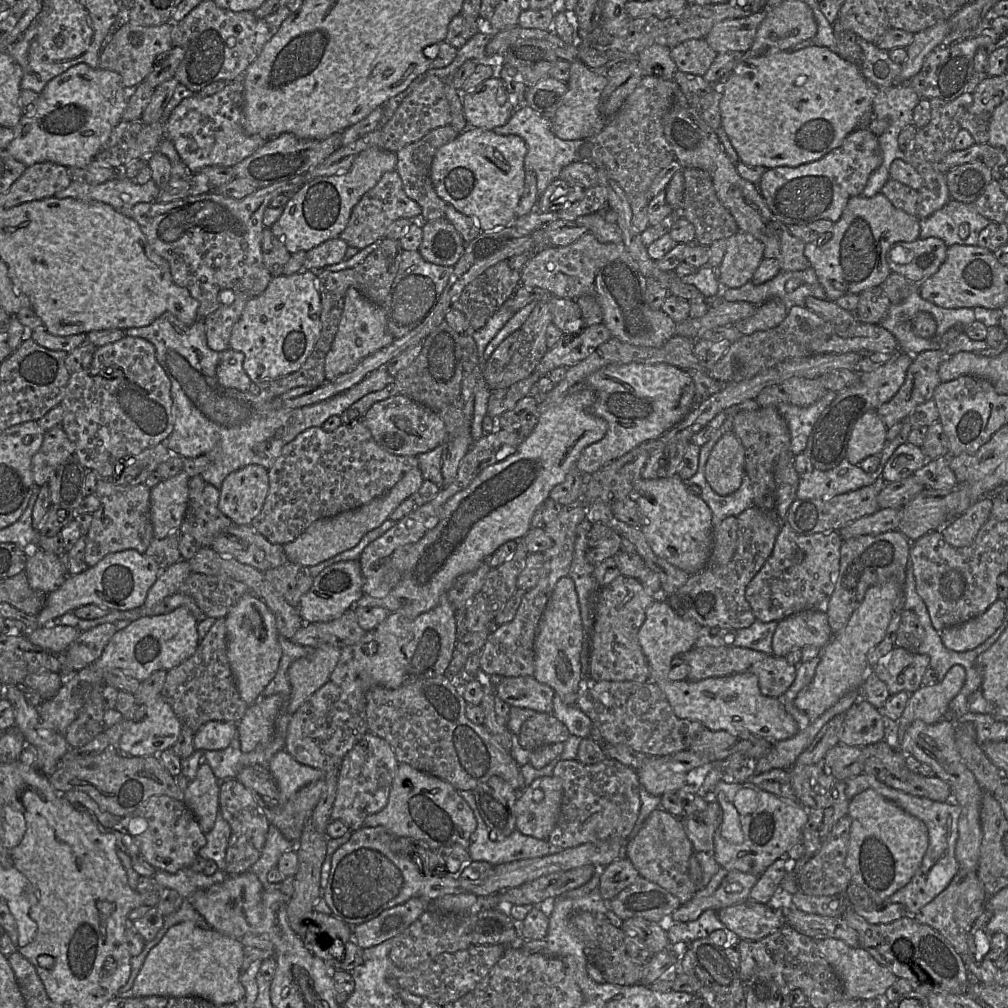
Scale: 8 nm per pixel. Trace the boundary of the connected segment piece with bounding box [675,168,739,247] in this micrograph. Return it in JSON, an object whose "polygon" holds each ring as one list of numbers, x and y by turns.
{"polygon":[[698,168,683,169,684,191,682,203,675,212,695,227,694,243,709,247,714,241,728,239,735,235,738,226,730,212,719,201,710,174]]}

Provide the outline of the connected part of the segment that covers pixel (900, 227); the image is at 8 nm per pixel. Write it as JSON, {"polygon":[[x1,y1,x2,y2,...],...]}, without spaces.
{"polygon":[[881,192,871,198,864,197,862,194,851,197,840,219,833,224,828,232,822,234,824,237,830,233,829,240,821,245,818,245,817,241,808,243,804,248,804,255,810,263,810,267,814,269,819,283,824,288,827,300,835,302,843,295,859,295,867,289,881,286,891,273,887,261,889,249,897,242,913,242,919,239,919,220,918,217,911,216,894,207]]}

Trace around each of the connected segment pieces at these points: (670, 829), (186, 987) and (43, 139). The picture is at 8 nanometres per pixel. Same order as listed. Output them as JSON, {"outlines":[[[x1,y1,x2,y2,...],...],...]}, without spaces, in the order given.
{"outlines":[[[663,809,652,811,637,835,628,838,624,847,625,857,632,862,639,876,667,890,681,905,697,891,697,885,689,876,689,860,694,853,679,818]],[[194,922,171,927,148,953,132,986,132,996,199,997,214,1005,236,1004,245,995,240,975,244,946,239,939]],[[84,63,75,65,46,84,33,109,22,114,18,125,12,128,14,138,6,150,26,167,41,162,53,162,66,168,84,168,95,159,112,130,122,120,129,92,118,73,100,68,92,69]]]}

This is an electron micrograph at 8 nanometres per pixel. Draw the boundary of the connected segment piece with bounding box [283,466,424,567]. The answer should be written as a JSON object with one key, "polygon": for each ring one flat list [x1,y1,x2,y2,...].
{"polygon":[[419,466,412,468,382,496,356,509,314,521,295,540,283,545,288,562,312,567,353,548,366,533,381,526,405,499,420,488,423,481]]}

